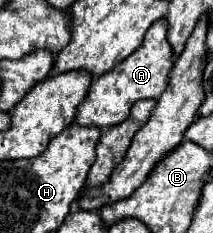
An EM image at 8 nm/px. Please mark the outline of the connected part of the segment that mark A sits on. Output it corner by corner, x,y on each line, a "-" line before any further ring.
161,18
155,24
151,24
151,28
145,34
143,44
133,54
129,54
111,72
95,78
85,100
79,104
75,124
111,128
127,120
129,110
137,100
157,100
167,86
167,74
175,62
165,34
167,34
167,24

